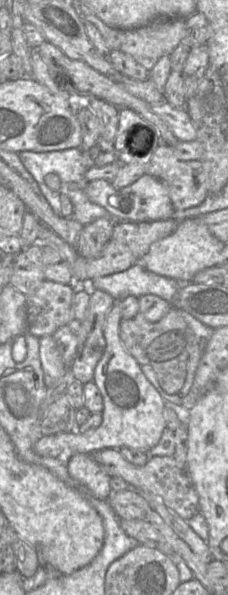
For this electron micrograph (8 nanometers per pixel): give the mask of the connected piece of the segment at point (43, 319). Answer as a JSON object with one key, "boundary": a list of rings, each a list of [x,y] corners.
{"boundary":[[[50,280],[43,281],[30,295],[27,296],[27,331],[33,336],[41,338],[52,336],[54,332],[67,326],[75,319],[72,301],[75,290],[72,285],[61,284]]]}

